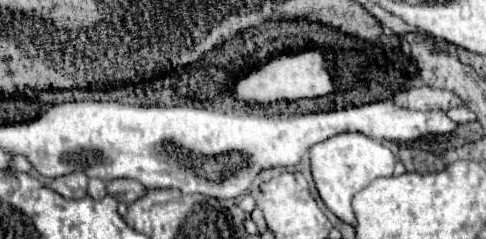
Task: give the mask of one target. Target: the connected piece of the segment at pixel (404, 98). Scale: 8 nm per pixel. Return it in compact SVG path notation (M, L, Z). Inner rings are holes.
M411 87L411 89L399 91L393 97L393 101L401 103L401 107L413 107L417 111L431 111L431 109L449 111L465 105L465 101L455 91L433 89L433 87Z

